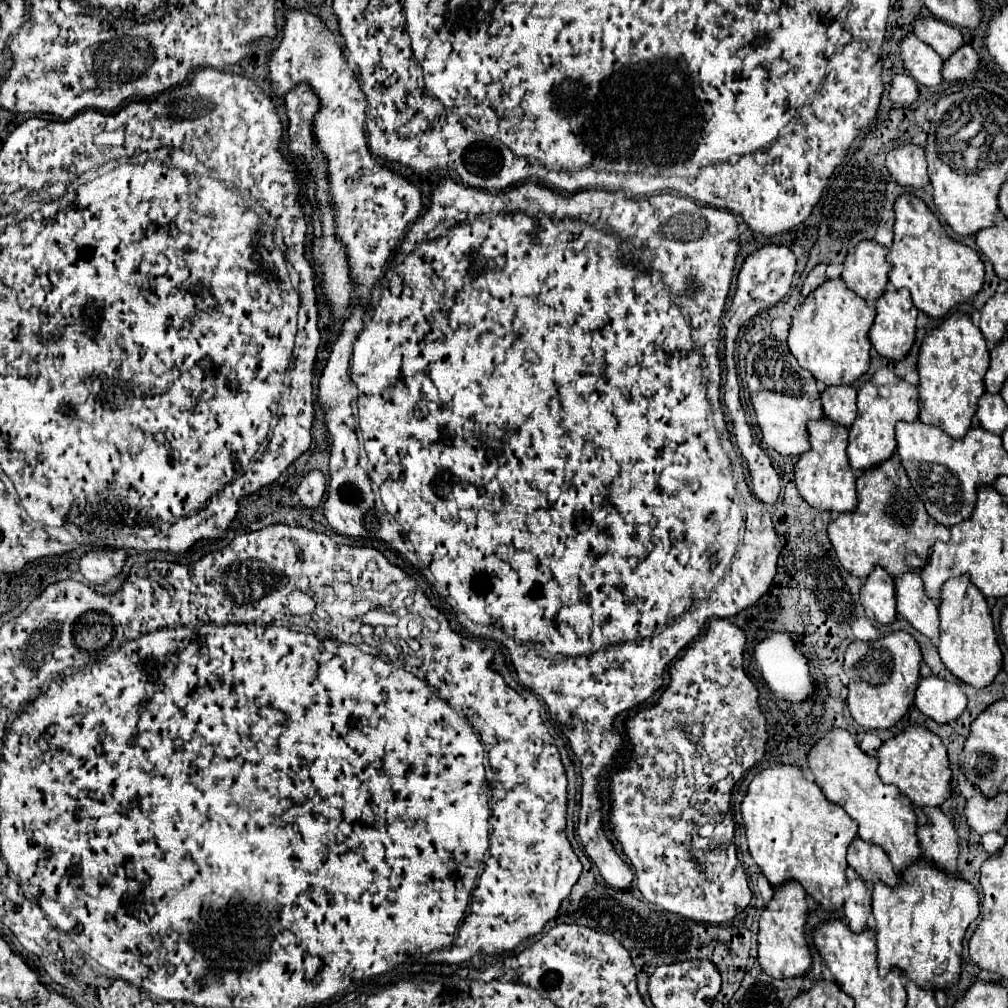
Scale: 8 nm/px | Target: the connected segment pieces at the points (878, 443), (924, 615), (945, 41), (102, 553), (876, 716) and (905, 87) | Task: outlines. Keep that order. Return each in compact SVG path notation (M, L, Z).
M880 368L876 374L862 386L862 394L866 394L866 402L858 404L858 416L850 426L850 442L848 442L848 458L854 470L868 470L896 450L894 440L894 424L898 420L914 422L918 420L918 390L916 386L902 382L890 368Z
M910 570L894 578L896 586L896 610L906 618L918 632L928 638L938 638L938 606L928 600L918 570Z
M918 14L916 20L914 20L914 34L930 44L938 54L940 58L948 58L950 50L956 50L956 46L962 40L962 34L956 26L950 26L946 22L942 22L940 18L934 18L934 16L922 16Z
M90 550L80 556L80 574L90 584L104 584L108 578L120 572L124 558L128 554L124 550Z
M904 630L890 632L874 642L854 640L844 658L844 672L850 678L846 702L852 718L864 728L892 728L914 700L920 660L918 642Z
M896 74L896 76L892 76L888 96L898 106L910 106L918 98L918 86L916 86L916 82L910 76Z

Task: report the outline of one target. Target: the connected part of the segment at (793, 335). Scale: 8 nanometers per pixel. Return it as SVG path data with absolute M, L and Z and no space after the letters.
M830 278L828 282L820 284L812 294L806 296L802 308L792 318L792 326L788 332L788 348L792 350L798 364L810 370L814 378L818 378L826 386L852 384L868 370L868 362L870 362L868 330L872 322L874 322L874 308L868 308L868 304L856 292L852 292L842 278Z

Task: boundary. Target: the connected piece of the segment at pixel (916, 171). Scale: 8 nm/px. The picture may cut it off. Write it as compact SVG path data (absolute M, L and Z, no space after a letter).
M904 144L886 156L886 168L902 186L922 188L928 184L928 166L924 150L916 144Z

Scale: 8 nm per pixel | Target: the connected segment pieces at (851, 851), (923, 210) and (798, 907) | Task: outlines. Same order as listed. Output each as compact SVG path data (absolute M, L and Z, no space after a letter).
M860 836L852 840L848 846L848 864L868 882L874 884L876 880L882 880L888 886L896 886L896 872L892 868L892 862L884 848L864 842Z
M904 192L896 198L894 214L896 214L894 242L888 248L888 256L886 256L888 264L892 264L892 270L888 274L892 288L908 288L912 294L914 306L934 318L946 316L950 312L950 308L954 308L960 302L966 302L976 292L980 292L982 282L984 282L984 262L980 260L978 252L974 252L972 248L964 246L962 242L950 238L944 230L944 226L940 224L940 220L936 218L936 214L932 214L930 208L924 204L924 200L920 200L918 196L910 194L910 192Z
M786 880L774 886L774 896L760 916L758 930L758 962L772 978L792 978L810 970L810 950L804 938L804 922L808 914L806 892L798 880Z

